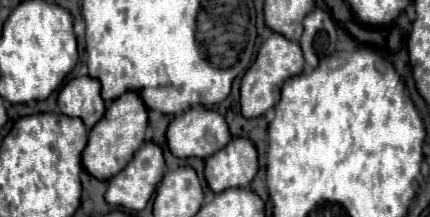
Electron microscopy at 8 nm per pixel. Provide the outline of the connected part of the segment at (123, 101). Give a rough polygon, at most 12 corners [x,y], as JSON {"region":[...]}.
{"region":[[137,92],[113,100],[89,132],[83,166],[99,180],[121,172],[145,140]]}

